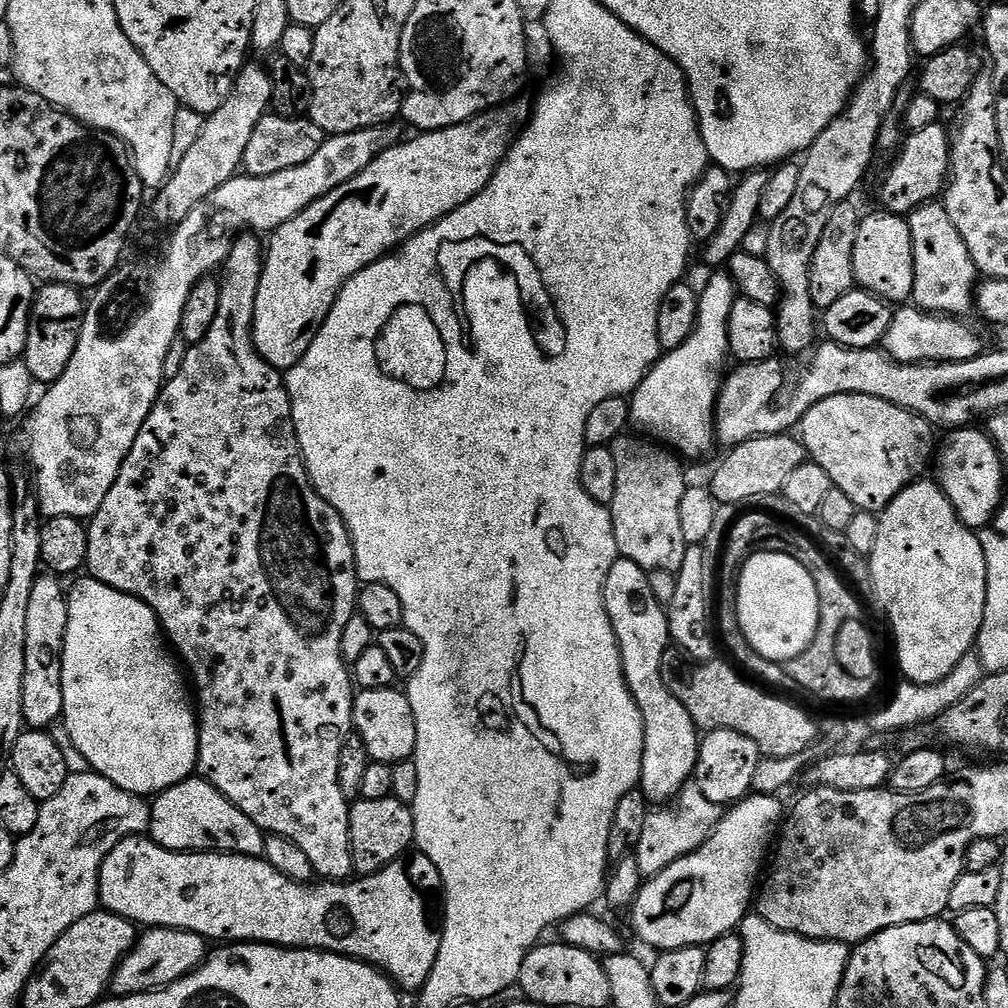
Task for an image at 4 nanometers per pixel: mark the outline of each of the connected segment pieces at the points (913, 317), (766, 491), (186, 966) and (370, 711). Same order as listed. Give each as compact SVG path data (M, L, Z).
M900 306L893 311L892 321L882 341L883 351L900 364L962 362L978 358L986 350L984 340L968 325L969 321L947 314L922 312L915 306Z
M792 434L760 436L756 440L747 440L736 445L727 455L717 466L710 481L712 497L717 505L743 505L744 500L759 501L763 497L783 493L786 478L790 478L790 473L806 462L804 445Z
M154 928L139 933L135 946L124 956L112 975L110 992L113 997L157 992L176 980L189 976L210 955L209 941L181 928Z
M393 686L382 690L360 690L352 702L355 735L362 738L369 761L377 764L401 764L403 760L412 760L416 754L418 726L414 726L414 710L410 710L407 695L398 689Z

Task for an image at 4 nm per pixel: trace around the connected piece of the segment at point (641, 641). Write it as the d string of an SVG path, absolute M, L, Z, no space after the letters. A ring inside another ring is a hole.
M623 558L617 559L616 564L610 566L610 574L606 574L604 605L606 606L606 614L614 626L614 634L618 638L628 689L644 719L642 774L638 788L653 805L664 806L679 796L684 785L693 779L702 739L694 718L690 718L686 706L682 706L682 702L678 702L678 698L674 698L674 694L670 694L670 690L666 690L666 682L662 682L662 658L670 648L668 613L665 605L659 604L654 598L654 590L650 590L648 573L634 562Z

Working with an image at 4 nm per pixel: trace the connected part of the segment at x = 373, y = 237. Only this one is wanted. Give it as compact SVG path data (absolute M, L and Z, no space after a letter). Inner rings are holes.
M516 98L458 126L413 135L413 140L405 139L378 154L378 158L374 158L374 162L362 170L362 174L350 178L350 182L338 186L338 190L330 190L330 194L318 198L318 202L306 206L302 214L290 218L290 222L271 233L269 240L272 241L269 244L267 241L263 253L264 269L258 286L258 298L254 302L252 323L252 337L260 357L270 366L281 370L296 365L306 350L310 350L310 342L314 342L322 322L326 322L345 282L478 195L488 185L511 148L514 139L512 127L516 120L524 122L529 116L529 101L527 104L524 98Z

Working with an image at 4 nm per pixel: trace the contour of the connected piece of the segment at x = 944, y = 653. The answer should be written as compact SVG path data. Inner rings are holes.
M921 478L902 490L898 498L879 513L878 519L878 542L874 542L870 557L870 580L872 576L872 588L896 635L896 660L904 671L905 681L933 684L946 678L976 646L986 610L988 581L980 538L960 521L943 488L928 478Z

